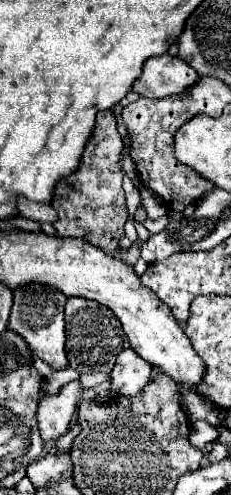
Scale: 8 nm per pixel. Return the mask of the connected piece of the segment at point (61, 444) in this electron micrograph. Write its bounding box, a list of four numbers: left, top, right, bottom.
[57,421,81,453]

